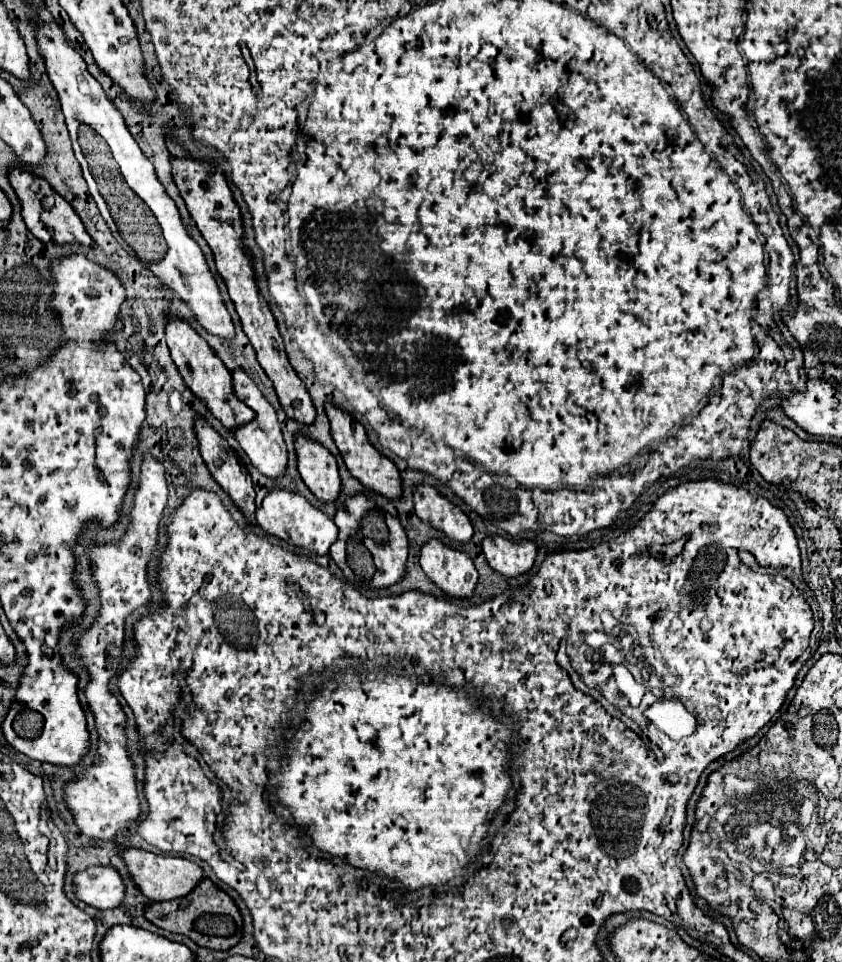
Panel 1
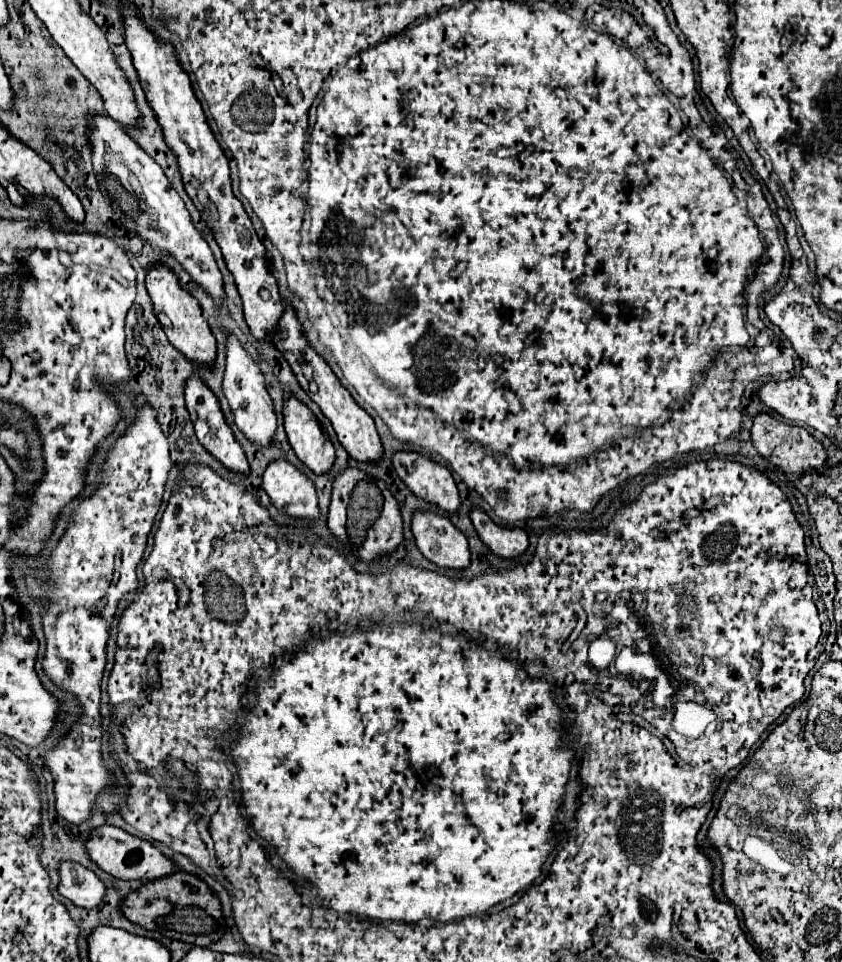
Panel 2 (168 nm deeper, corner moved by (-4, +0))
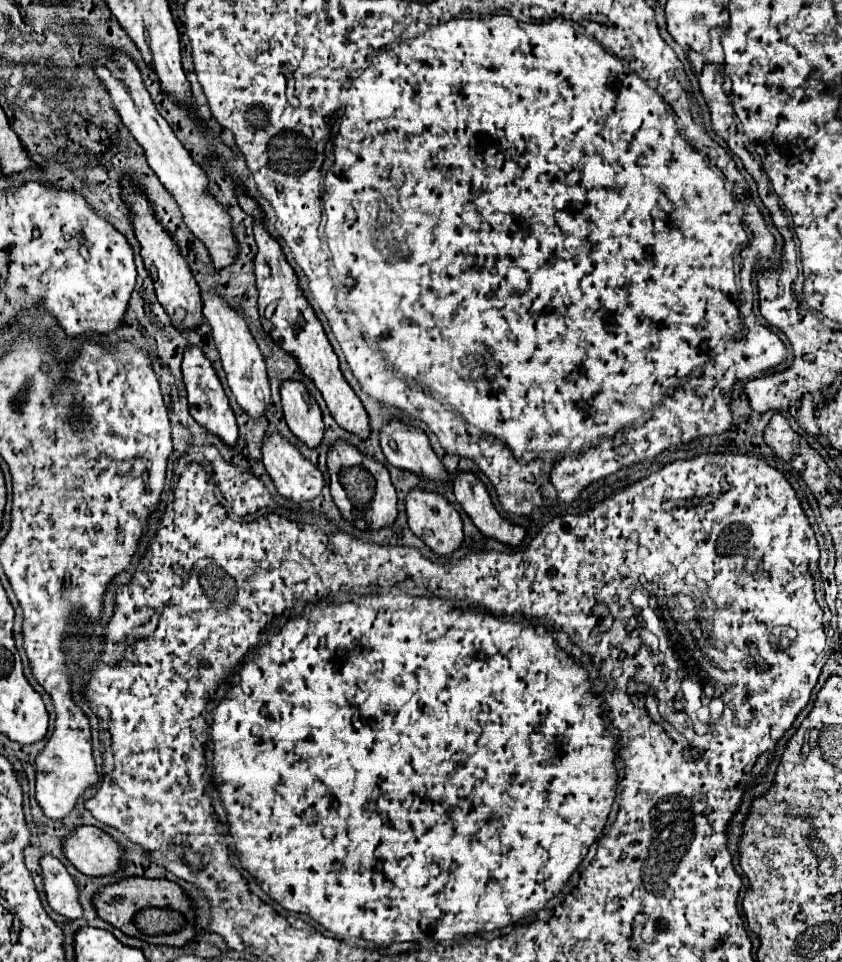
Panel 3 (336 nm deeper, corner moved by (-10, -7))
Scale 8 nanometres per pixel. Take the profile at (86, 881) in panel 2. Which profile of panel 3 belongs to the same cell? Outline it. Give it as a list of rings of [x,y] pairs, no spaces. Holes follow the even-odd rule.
[[[50,854],[42,856],[40,866],[44,874],[44,890],[48,904],[66,918],[82,918],[80,892],[76,888],[74,876],[66,870],[66,866]]]

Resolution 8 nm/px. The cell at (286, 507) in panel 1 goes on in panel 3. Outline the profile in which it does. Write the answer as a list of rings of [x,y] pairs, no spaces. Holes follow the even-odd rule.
[[[274,434],[270,438],[266,438],[264,446],[262,446],[262,460],[264,460],[264,466],[266,466],[266,472],[270,474],[276,490],[280,496],[296,502],[296,504],[302,504],[302,502],[310,502],[314,500],[322,488],[324,488],[324,478],[320,474],[320,470],[308,462],[288,440],[284,440],[280,434]]]

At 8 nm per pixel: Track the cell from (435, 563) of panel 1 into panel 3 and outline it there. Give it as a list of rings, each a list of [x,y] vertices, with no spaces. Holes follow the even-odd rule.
[[[412,490],[406,496],[406,514],[408,514],[408,526],[410,530],[436,554],[440,556],[452,556],[456,550],[460,550],[464,542],[464,530],[462,530],[462,518],[450,506],[442,496],[434,492],[422,492],[422,490]]]

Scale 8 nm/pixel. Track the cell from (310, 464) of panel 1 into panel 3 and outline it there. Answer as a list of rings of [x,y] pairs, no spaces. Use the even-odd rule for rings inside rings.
[[[288,380],[280,386],[284,418],[292,434],[308,448],[318,448],[324,440],[322,412],[306,386],[296,380]]]

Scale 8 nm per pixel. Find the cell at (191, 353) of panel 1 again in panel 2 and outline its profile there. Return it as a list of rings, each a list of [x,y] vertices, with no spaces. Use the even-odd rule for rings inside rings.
[[[154,263],[154,267],[146,271],[146,289],[154,303],[154,313],[162,323],[162,329],[168,335],[170,343],[174,343],[178,351],[184,351],[184,355],[196,363],[212,363],[216,357],[216,339],[206,319],[202,317],[202,309],[198,301],[180,287],[176,273],[162,263]]]

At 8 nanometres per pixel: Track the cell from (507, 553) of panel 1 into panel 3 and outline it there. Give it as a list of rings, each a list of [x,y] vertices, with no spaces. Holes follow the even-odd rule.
[[[460,472],[456,476],[454,496],[460,502],[460,506],[464,508],[464,512],[472,518],[474,526],[486,538],[494,538],[506,546],[522,544],[526,530],[522,526],[510,524],[496,512],[490,496],[488,496],[488,490],[472,472]]]

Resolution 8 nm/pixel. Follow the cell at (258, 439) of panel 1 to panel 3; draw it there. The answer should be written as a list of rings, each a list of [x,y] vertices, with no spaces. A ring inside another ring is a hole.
[[[216,292],[202,294],[202,302],[204,302],[204,310],[202,310],[204,318],[212,326],[212,334],[216,340],[216,348],[220,352],[220,360],[222,360],[222,366],[228,378],[228,386],[232,394],[236,396],[236,402],[252,420],[262,420],[270,404],[270,386],[268,386],[264,356],[258,350],[258,344],[254,342],[246,322]]]

